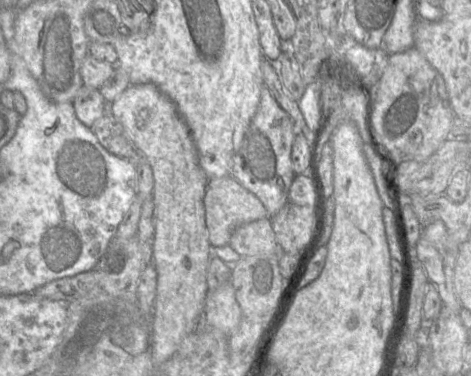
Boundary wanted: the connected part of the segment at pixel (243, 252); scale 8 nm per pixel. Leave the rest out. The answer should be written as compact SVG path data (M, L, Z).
M270 217L239 225L231 235L229 246L240 256L279 253L279 245Z

